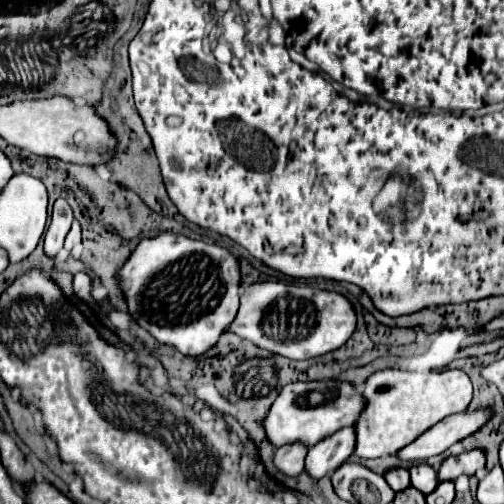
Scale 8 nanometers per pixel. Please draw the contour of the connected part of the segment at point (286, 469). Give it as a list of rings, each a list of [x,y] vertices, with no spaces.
[[[301,443],[285,445],[275,451],[275,469],[287,477],[297,477],[303,471],[303,461],[307,455],[307,447],[301,447]]]

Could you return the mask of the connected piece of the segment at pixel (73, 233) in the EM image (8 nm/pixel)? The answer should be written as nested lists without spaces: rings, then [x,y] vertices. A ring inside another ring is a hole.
[[[73,221],[73,227],[71,227],[71,231],[69,231],[69,235],[67,235],[67,241],[65,241],[65,249],[67,249],[67,251],[73,251],[73,249],[79,247],[79,243],[81,243],[79,223]]]

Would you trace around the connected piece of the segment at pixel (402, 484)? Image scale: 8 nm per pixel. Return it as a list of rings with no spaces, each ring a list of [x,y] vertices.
[[[403,467],[385,473],[385,479],[387,479],[387,483],[391,485],[393,491],[405,491],[405,489],[411,485],[411,481],[409,481],[409,471],[403,469]]]

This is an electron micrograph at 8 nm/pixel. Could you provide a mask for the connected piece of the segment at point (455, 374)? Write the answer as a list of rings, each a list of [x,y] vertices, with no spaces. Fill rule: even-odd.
[[[383,369],[373,373],[361,385],[361,395],[365,397],[365,407],[355,421],[355,455],[361,459],[375,459],[397,453],[397,449],[417,439],[417,435],[441,419],[453,413],[463,413],[471,401],[473,387],[467,373],[461,369],[427,373]]]

